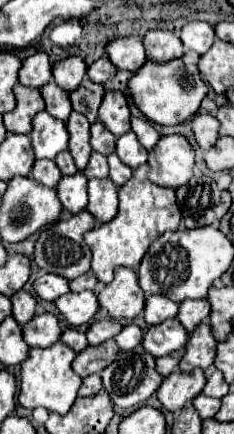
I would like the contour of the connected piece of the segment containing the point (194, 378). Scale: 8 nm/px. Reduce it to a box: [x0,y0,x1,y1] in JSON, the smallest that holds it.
[157,370,205,412]

